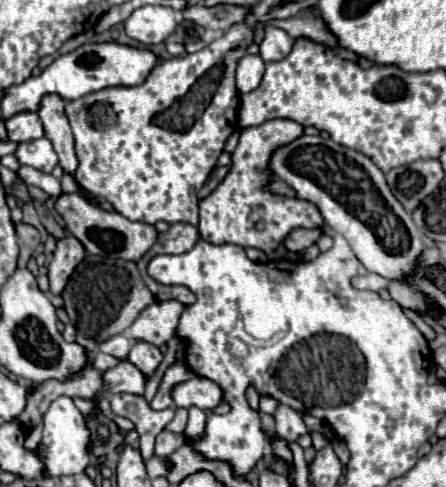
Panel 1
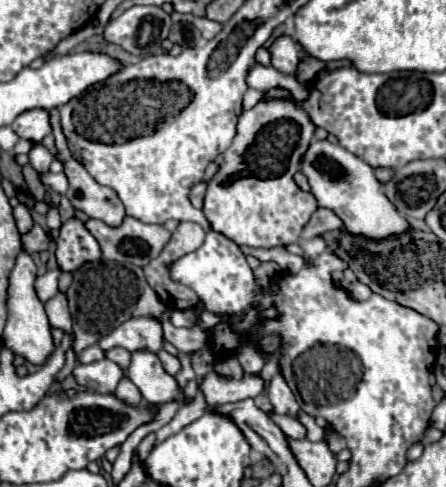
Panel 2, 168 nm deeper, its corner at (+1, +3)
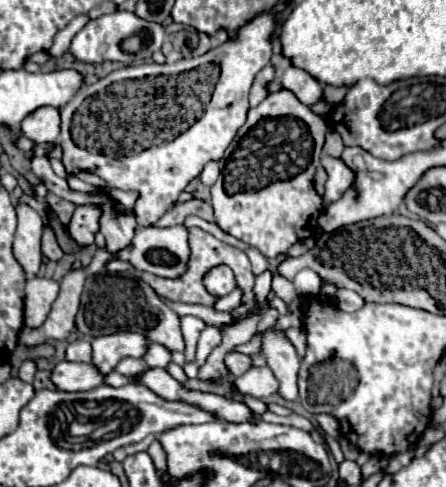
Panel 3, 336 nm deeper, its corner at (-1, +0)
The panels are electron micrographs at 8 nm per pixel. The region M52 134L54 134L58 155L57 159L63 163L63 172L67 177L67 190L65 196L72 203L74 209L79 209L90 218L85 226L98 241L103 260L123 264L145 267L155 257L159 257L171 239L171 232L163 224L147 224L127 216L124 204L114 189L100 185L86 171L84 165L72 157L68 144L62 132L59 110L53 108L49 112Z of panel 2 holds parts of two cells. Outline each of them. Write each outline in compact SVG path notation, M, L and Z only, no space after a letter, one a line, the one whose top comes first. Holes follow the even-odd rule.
M53 108L50 110L49 115L52 134L54 134L57 149L59 151L57 159L63 163L63 172L67 177L68 186L65 196L68 198L68 201L72 203L74 209L83 211L89 218L103 221L109 227L119 227L119 225L122 225L124 222L124 218L127 217L124 204L122 204L120 197L114 192L114 189L106 187L106 185L98 184L96 180L91 177L90 173L86 171L84 165L80 164L79 161L76 161L76 159L72 157L62 132L59 110Z
M130 216L124 218L124 222L119 227L109 227L103 221L91 218L85 223L85 226L98 241L103 260L137 265L141 268L148 265L155 257L159 257L171 239L171 232L163 224L142 223Z

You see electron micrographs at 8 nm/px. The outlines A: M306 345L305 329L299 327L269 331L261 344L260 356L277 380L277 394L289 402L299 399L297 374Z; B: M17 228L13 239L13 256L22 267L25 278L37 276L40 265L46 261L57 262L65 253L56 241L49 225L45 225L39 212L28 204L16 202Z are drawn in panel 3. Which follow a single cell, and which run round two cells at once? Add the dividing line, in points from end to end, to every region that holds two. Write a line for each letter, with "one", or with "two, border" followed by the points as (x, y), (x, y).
A: two, border (284, 331), (284, 337), (300, 358)
B: two, border (45, 225), (40, 236), (40, 253), (44, 260)

